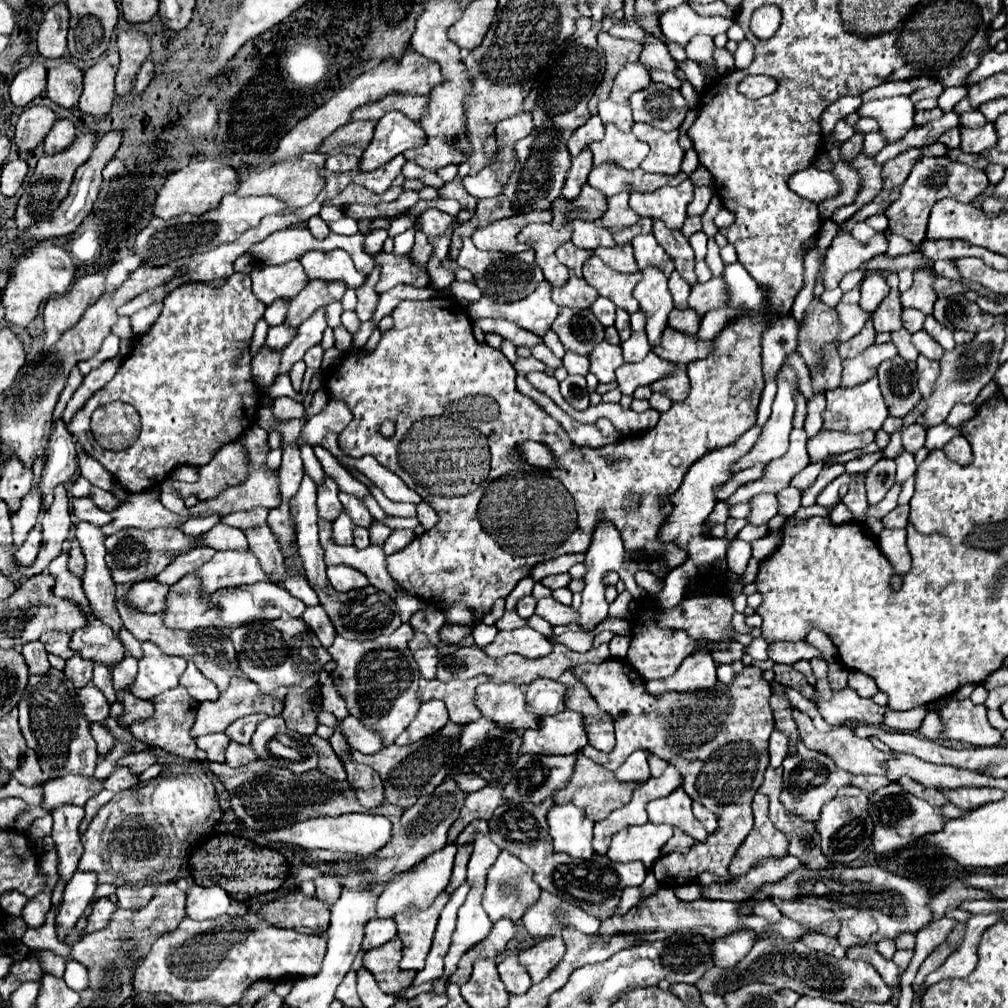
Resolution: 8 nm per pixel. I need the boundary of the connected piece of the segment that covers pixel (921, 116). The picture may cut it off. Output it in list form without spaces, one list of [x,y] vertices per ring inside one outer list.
[[[941,108],[919,110],[919,112],[915,114],[915,124],[921,126],[921,124],[927,124],[927,122],[931,122],[931,120],[935,120],[935,118],[941,118],[941,116],[943,116],[943,110],[941,110]]]

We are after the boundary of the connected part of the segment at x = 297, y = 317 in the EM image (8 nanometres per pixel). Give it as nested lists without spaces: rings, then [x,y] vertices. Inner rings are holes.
[[[311,280],[289,304],[285,324],[291,328],[299,328],[317,308],[323,308],[331,302],[343,298],[345,284],[321,284],[321,280]]]

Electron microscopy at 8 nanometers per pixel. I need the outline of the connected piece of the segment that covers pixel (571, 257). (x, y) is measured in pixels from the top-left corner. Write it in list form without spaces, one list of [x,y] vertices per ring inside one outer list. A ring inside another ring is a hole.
[[[565,242],[557,248],[557,258],[561,260],[561,264],[565,264],[567,268],[571,268],[577,276],[581,276],[581,266],[583,262],[593,256],[591,250],[583,250],[583,248],[577,248],[573,242]]]

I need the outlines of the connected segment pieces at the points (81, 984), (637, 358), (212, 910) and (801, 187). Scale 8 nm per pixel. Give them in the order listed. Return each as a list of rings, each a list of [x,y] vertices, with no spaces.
[[[69,960],[69,970],[65,970],[65,976],[63,980],[67,982],[69,988],[81,992],[83,988],[89,988],[89,976],[87,976],[87,970],[83,964],[75,962],[75,960]]]
[[[641,310],[631,314],[631,338],[621,344],[625,362],[641,362],[651,350],[651,344],[647,342],[647,334],[645,334],[645,320],[647,318]]]
[[[191,886],[187,892],[187,916],[191,920],[215,920],[227,914],[229,904],[231,904],[229,894],[217,886],[211,888]]]
[[[815,166],[805,168],[805,172],[793,174],[789,178],[789,188],[807,200],[813,200],[815,204],[829,200],[829,198],[835,198],[841,192],[841,184],[835,178],[835,174],[823,172]]]

